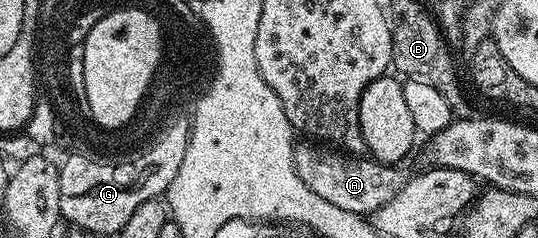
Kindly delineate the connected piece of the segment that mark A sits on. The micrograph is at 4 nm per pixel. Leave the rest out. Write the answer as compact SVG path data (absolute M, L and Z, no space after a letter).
M303 142L294 147L293 162L296 164L300 179L317 196L328 203L338 205L343 211L355 212L369 216L377 212L383 204L390 203L405 187L406 174L399 172L392 163L379 162L367 156L355 157L321 147L317 144Z

